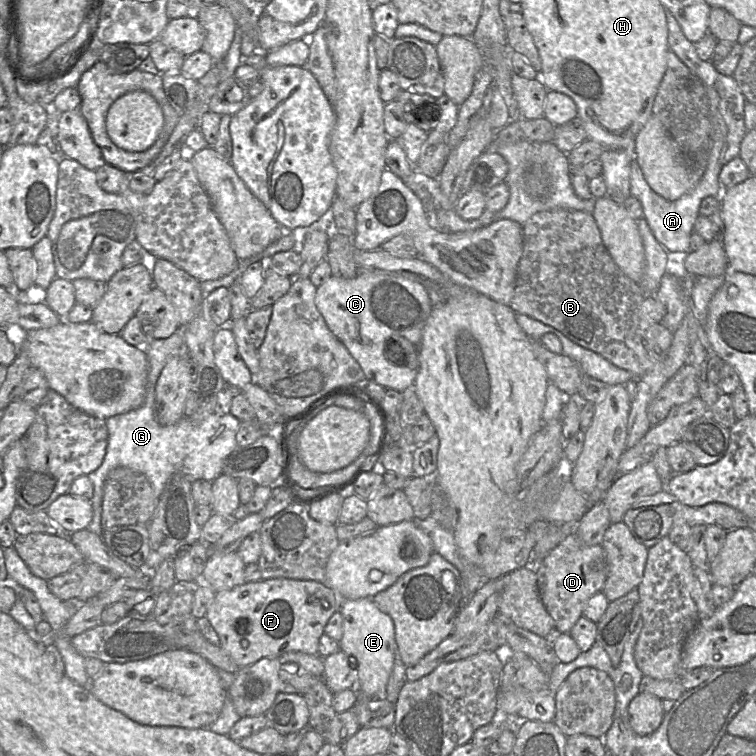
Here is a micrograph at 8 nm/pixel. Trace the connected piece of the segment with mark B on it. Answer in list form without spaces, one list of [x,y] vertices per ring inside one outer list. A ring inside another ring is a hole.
[[[557,208],[535,213],[522,226],[523,252],[510,307],[551,326],[572,342],[596,352],[613,365],[642,377],[662,361],[672,344],[673,333],[662,323],[652,321],[643,310],[647,296],[641,286],[628,278],[607,252],[591,213]]]

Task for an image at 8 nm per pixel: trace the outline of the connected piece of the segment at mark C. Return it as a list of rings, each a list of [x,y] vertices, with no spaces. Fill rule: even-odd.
[[[360,270],[360,273],[351,279],[331,275],[317,288],[315,304],[329,329],[359,363],[367,380],[402,393],[412,389],[420,368],[422,331],[433,308],[427,290],[420,282],[402,275],[375,270]],[[396,339],[406,339],[416,346],[415,352],[407,355],[403,363],[396,363],[396,357],[392,358],[390,351],[388,352],[389,343]]]

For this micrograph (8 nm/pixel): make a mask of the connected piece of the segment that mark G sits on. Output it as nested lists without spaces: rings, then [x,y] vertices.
[[[182,330],[168,338],[150,340],[144,347],[148,358],[148,376],[144,403],[127,413],[112,416],[106,420],[108,442],[101,465],[87,476],[94,492],[91,498],[93,518],[88,530],[101,535],[102,501],[104,484],[109,472],[117,467],[128,467],[144,474],[153,486],[157,496],[161,494],[169,477],[174,473],[183,474],[191,483],[198,479],[210,482],[223,472],[226,458],[238,448],[236,434],[240,421],[231,413],[210,414],[200,424],[193,424],[182,417],[173,425],[162,426],[155,416],[155,387],[159,375],[169,358],[185,351]]]

